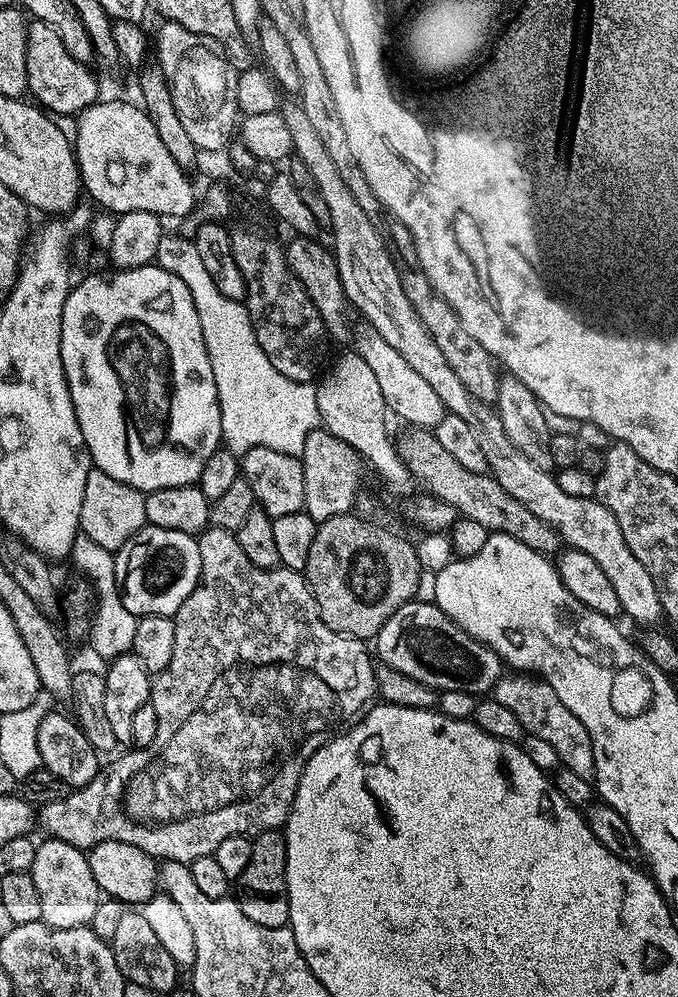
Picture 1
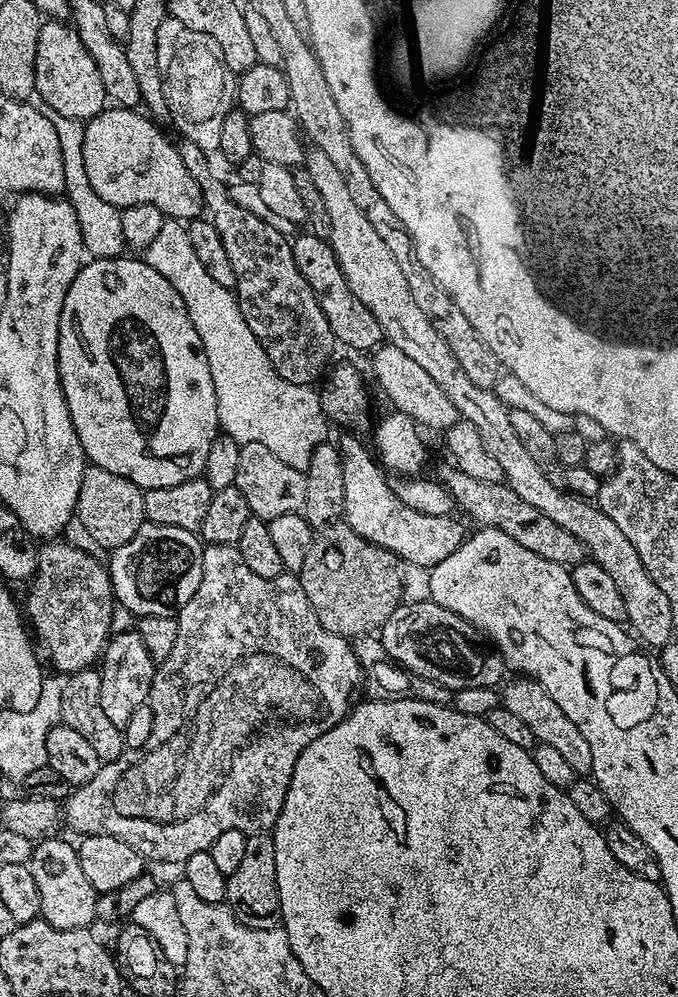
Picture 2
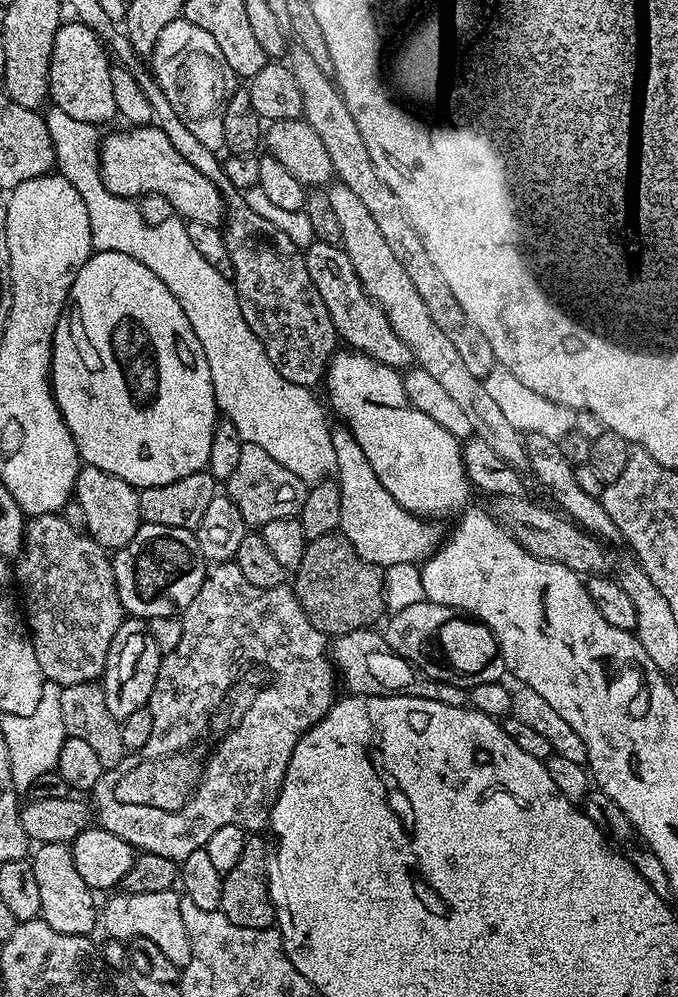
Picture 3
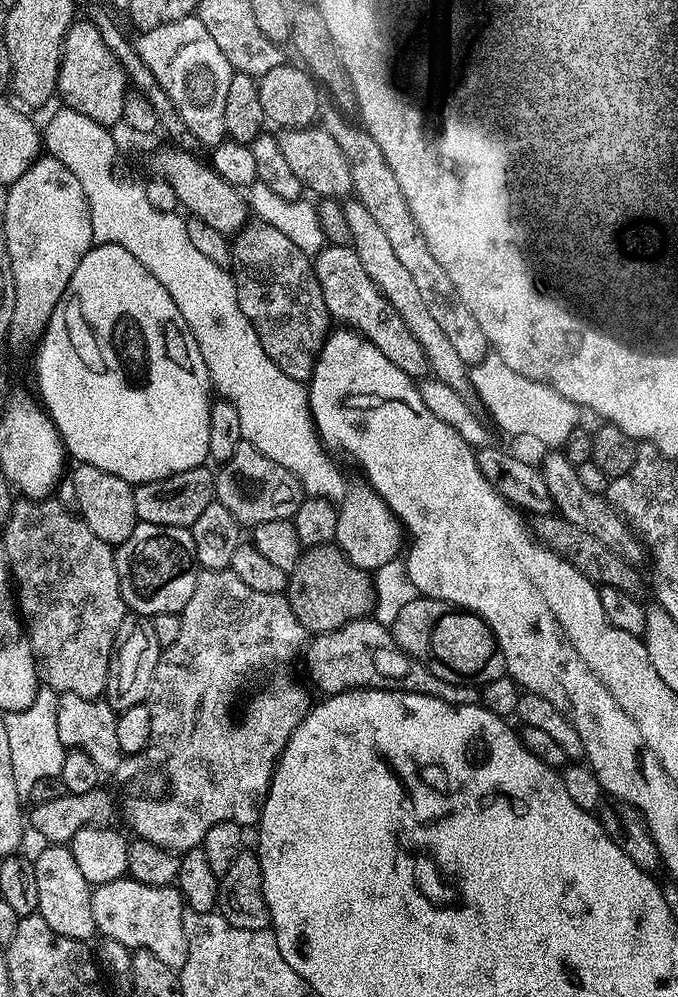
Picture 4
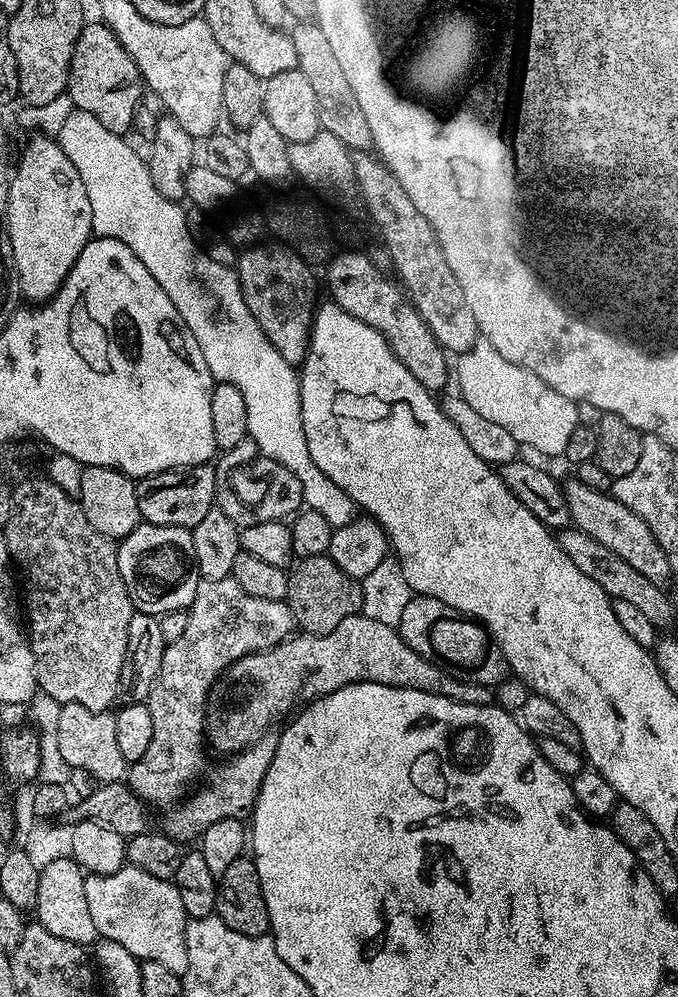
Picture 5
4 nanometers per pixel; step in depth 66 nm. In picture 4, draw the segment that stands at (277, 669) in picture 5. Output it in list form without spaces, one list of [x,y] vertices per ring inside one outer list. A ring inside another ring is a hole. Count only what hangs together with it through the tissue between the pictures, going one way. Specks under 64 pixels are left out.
[[[376,619],[351,620],[332,632],[321,632],[307,645],[302,660],[308,663],[308,676],[324,696],[336,696],[354,688],[385,688],[391,692],[413,692],[433,696],[451,704],[480,704],[482,692],[475,684],[455,684],[430,674],[422,662],[413,660],[396,644],[392,629]]]

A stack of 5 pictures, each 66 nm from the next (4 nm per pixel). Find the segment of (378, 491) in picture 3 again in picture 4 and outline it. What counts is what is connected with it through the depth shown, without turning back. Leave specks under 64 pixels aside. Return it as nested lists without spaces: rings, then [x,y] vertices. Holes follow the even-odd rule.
[[[353,483],[339,503],[335,544],[346,554],[347,560],[367,572],[375,572],[397,559],[404,548],[404,531],[400,521],[384,500],[367,483]]]

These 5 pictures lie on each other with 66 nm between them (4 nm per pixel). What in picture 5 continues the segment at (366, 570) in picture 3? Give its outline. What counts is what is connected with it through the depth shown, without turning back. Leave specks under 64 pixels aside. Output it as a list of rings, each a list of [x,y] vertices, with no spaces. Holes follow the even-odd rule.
[[[327,554],[303,557],[291,569],[286,603],[292,611],[293,621],[299,627],[301,624],[304,632],[321,636],[334,630],[338,622],[342,622],[342,618],[357,615],[361,611],[362,602],[361,585],[340,570]]]

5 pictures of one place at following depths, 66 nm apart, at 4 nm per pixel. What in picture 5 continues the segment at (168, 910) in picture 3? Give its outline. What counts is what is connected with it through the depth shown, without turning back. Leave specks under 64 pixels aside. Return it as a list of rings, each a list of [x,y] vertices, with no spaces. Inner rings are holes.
[[[125,866],[114,874],[85,875],[86,906],[90,906],[90,918],[94,918],[97,933],[118,946],[126,946],[130,954],[143,962],[159,962],[166,970],[183,977],[188,969],[186,950],[186,926],[189,917],[184,914],[182,898],[172,880],[154,878],[146,870]]]

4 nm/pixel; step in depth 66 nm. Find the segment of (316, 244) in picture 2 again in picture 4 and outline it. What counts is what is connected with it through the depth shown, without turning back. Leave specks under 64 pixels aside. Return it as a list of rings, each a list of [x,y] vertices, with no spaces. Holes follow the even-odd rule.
[[[328,244],[323,247],[314,257],[314,269],[322,297],[325,298],[326,310],[337,325],[374,342],[374,346],[382,350],[383,356],[390,358],[390,362],[394,362],[394,366],[398,366],[398,370],[402,370],[407,376],[424,378],[429,375],[426,350],[422,350],[418,338],[410,334],[410,326],[402,322],[398,310],[394,310],[382,290],[374,286],[370,274],[366,274],[358,254],[351,246]]]

